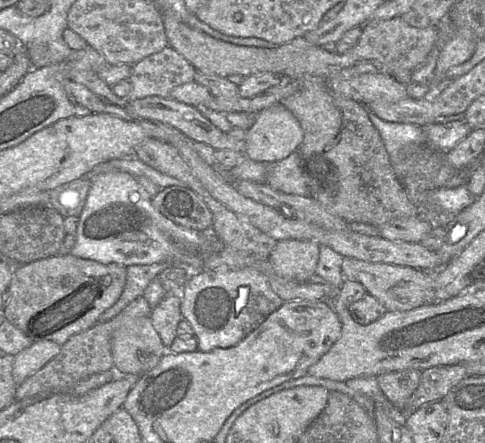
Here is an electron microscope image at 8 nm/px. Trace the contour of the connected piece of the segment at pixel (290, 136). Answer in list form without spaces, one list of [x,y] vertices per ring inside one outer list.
[[[283,104],[264,108],[255,115],[244,139],[244,155],[253,161],[278,162],[298,150],[303,130]]]

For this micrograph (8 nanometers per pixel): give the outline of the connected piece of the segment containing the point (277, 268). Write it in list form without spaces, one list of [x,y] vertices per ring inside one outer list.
[[[280,240],[272,250],[269,261],[273,272],[299,282],[316,273],[320,246],[303,240]]]

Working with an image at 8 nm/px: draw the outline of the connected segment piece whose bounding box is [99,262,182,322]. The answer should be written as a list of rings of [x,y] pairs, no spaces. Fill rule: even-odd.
[[[163,262],[163,263],[154,263],[151,265],[131,265],[127,266],[127,277],[126,284],[124,290],[119,298],[119,300],[108,310],[106,310],[100,317],[99,322],[107,322],[111,318],[118,315],[126,306],[128,306],[131,302],[136,300],[137,298],[143,296],[144,291],[147,286],[151,282],[151,280],[158,276],[159,273],[164,271],[165,269],[171,267],[182,267],[182,266],[174,266],[171,263]]]

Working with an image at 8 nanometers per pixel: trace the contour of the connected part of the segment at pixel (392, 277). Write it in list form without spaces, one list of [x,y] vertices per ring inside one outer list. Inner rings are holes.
[[[343,257],[342,273],[345,279],[361,283],[367,293],[376,297],[386,311],[408,311],[435,302],[434,272],[422,271],[407,266],[373,263]]]

